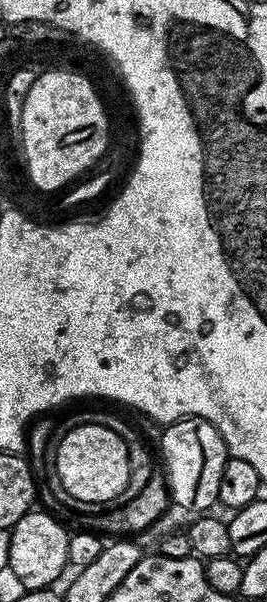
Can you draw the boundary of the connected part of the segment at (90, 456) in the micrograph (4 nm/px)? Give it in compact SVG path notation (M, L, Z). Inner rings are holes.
M92 422L78 425L72 425L68 429L67 434L59 441L59 447L53 451L55 474L63 485L64 495L86 503L114 503L125 484L129 484L131 465L127 441L117 432Z

